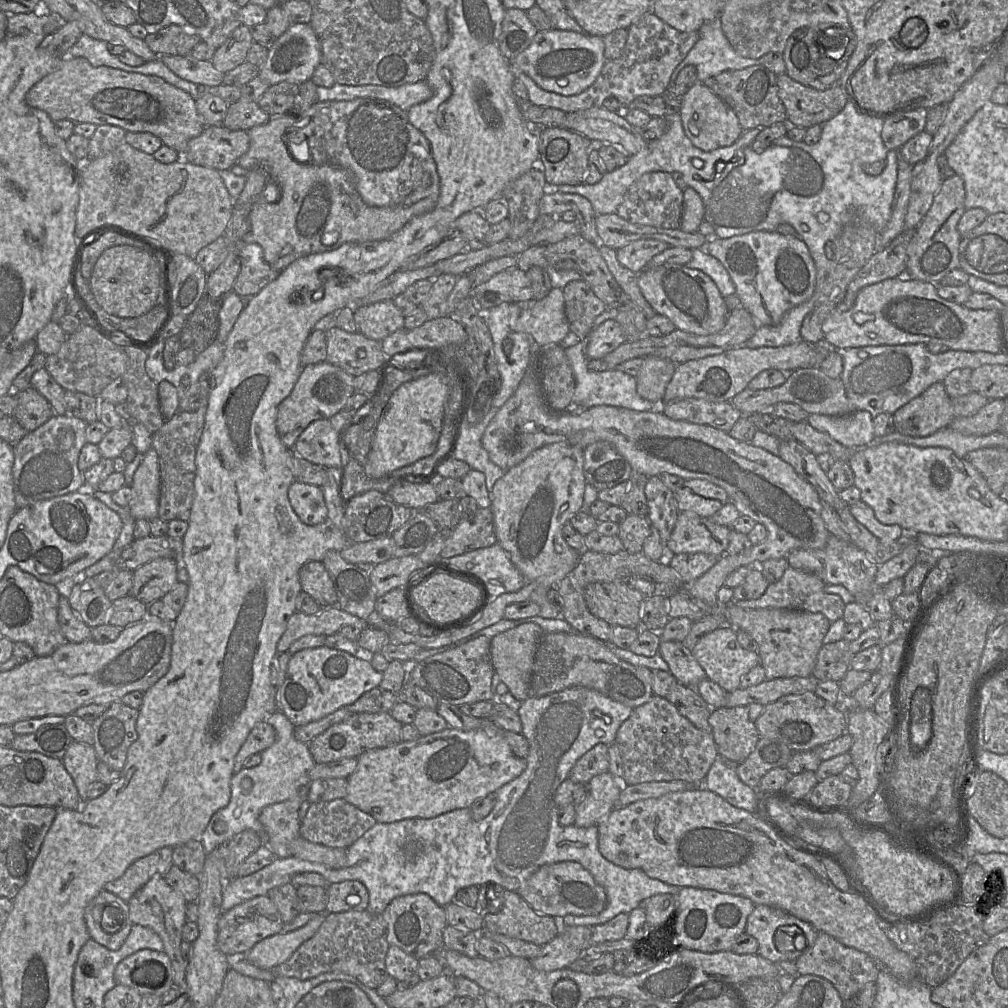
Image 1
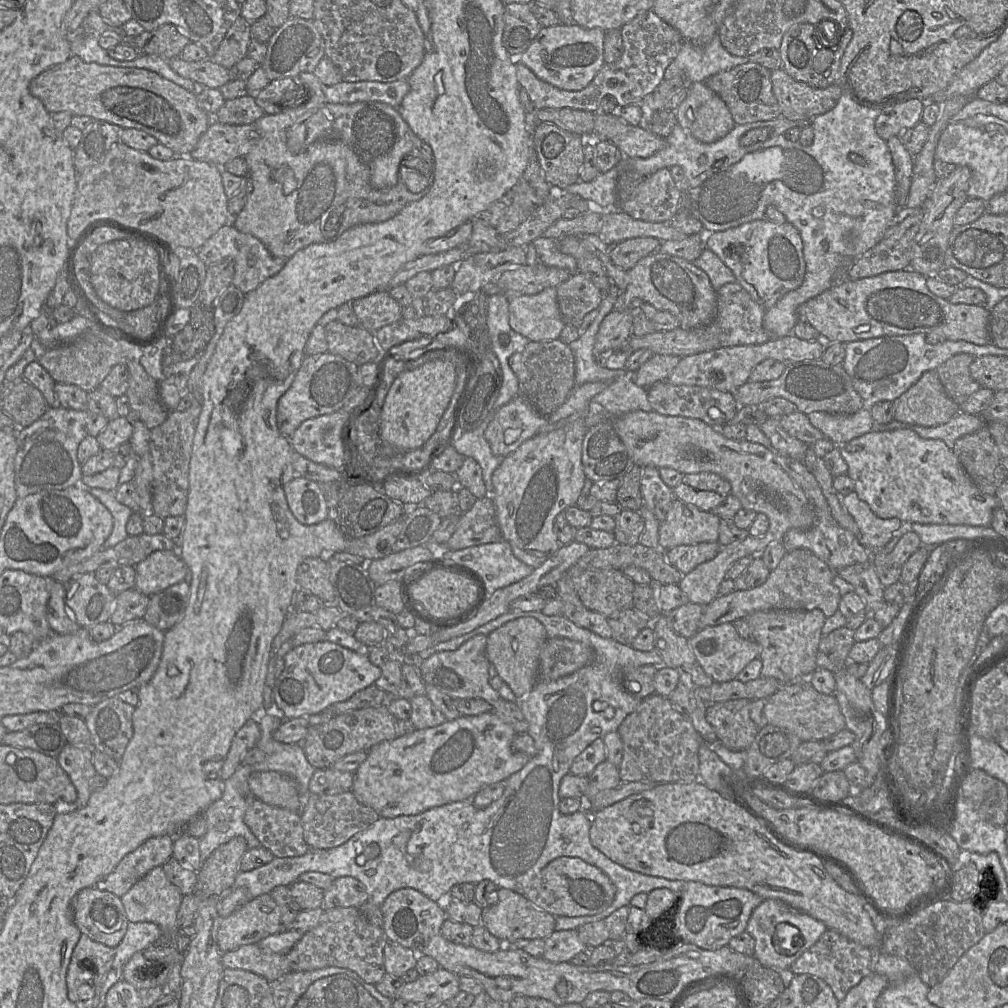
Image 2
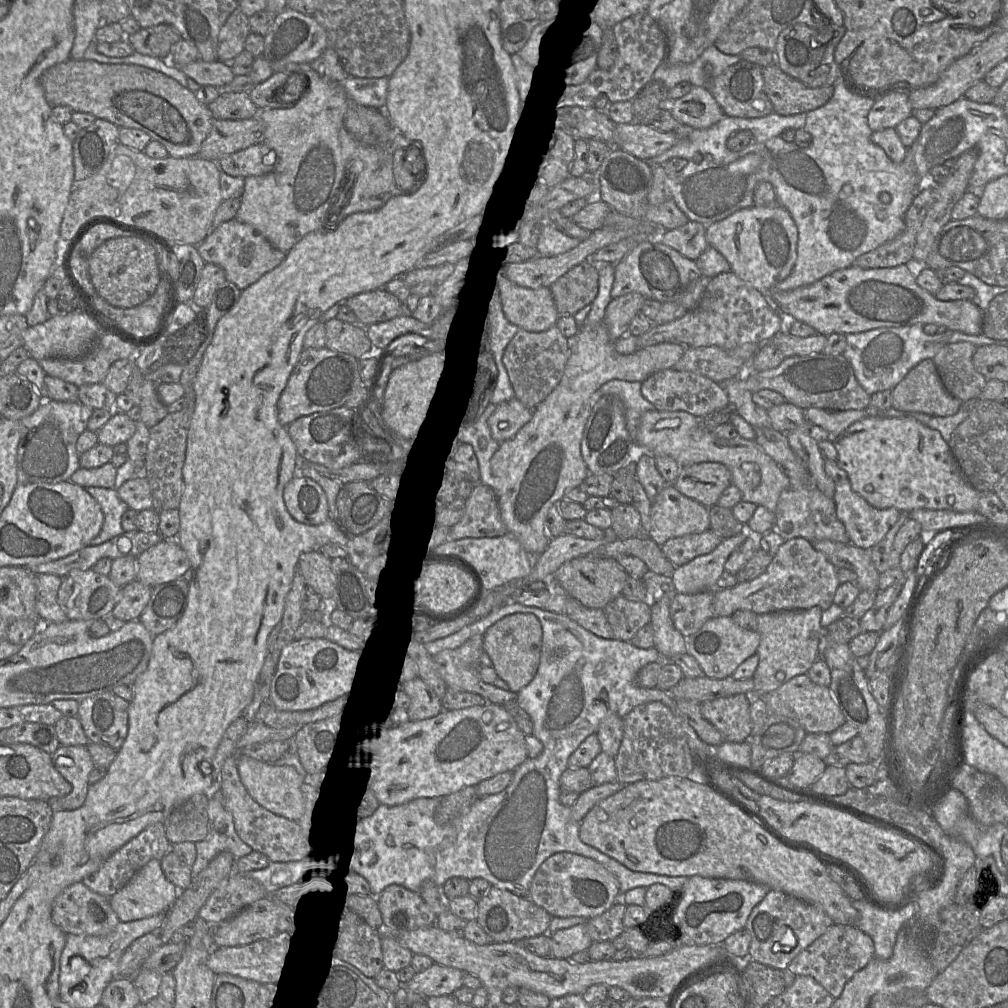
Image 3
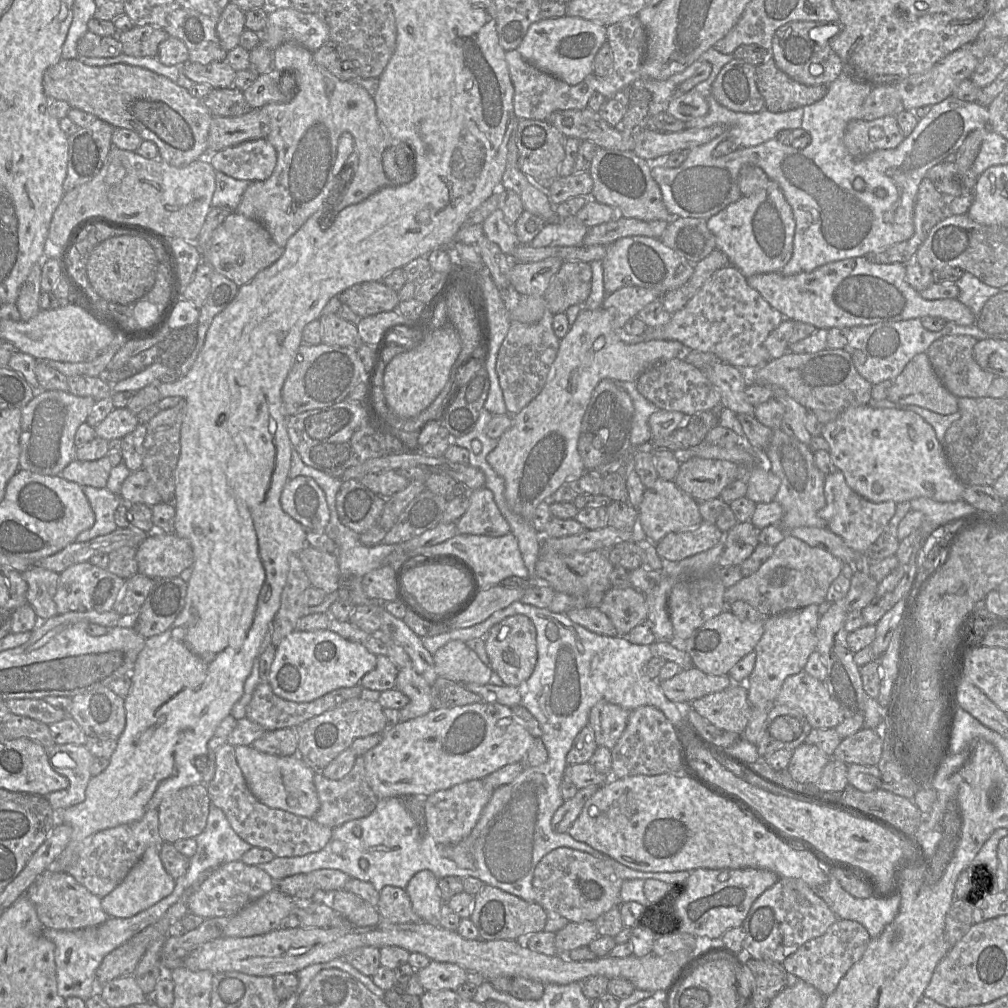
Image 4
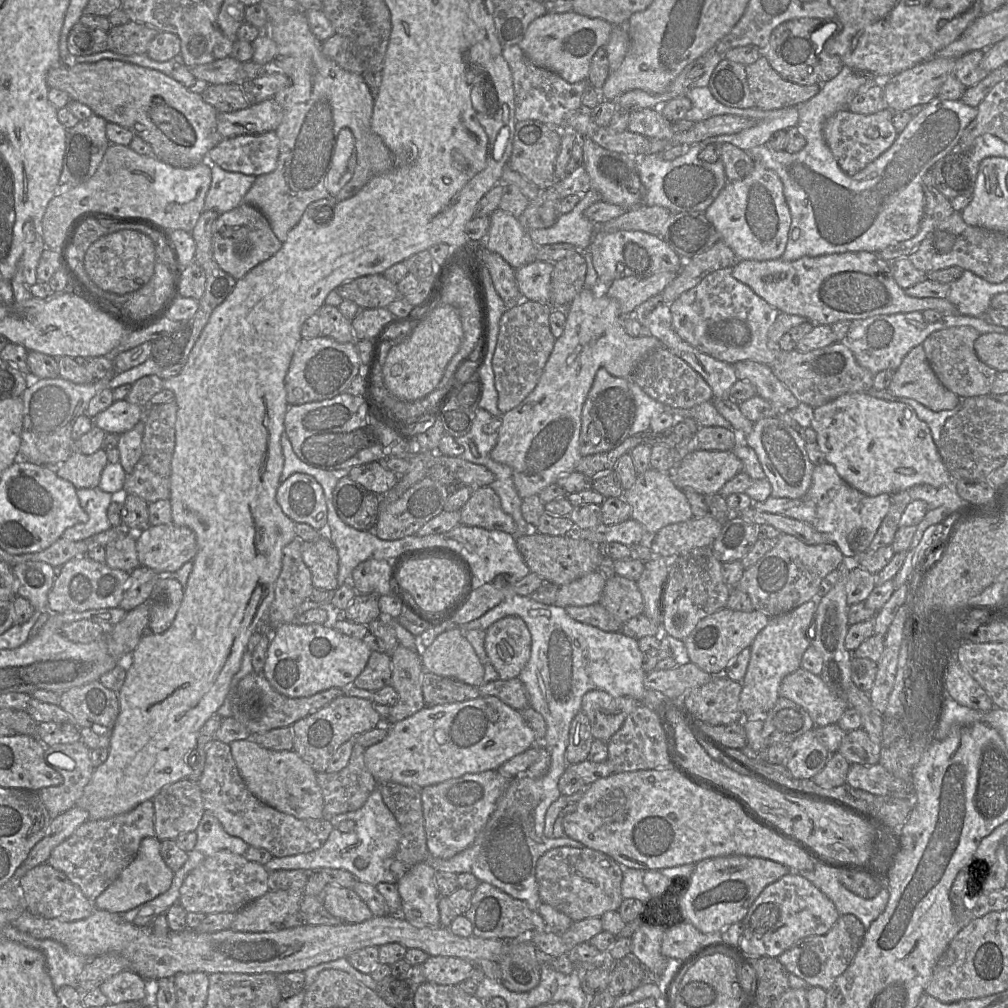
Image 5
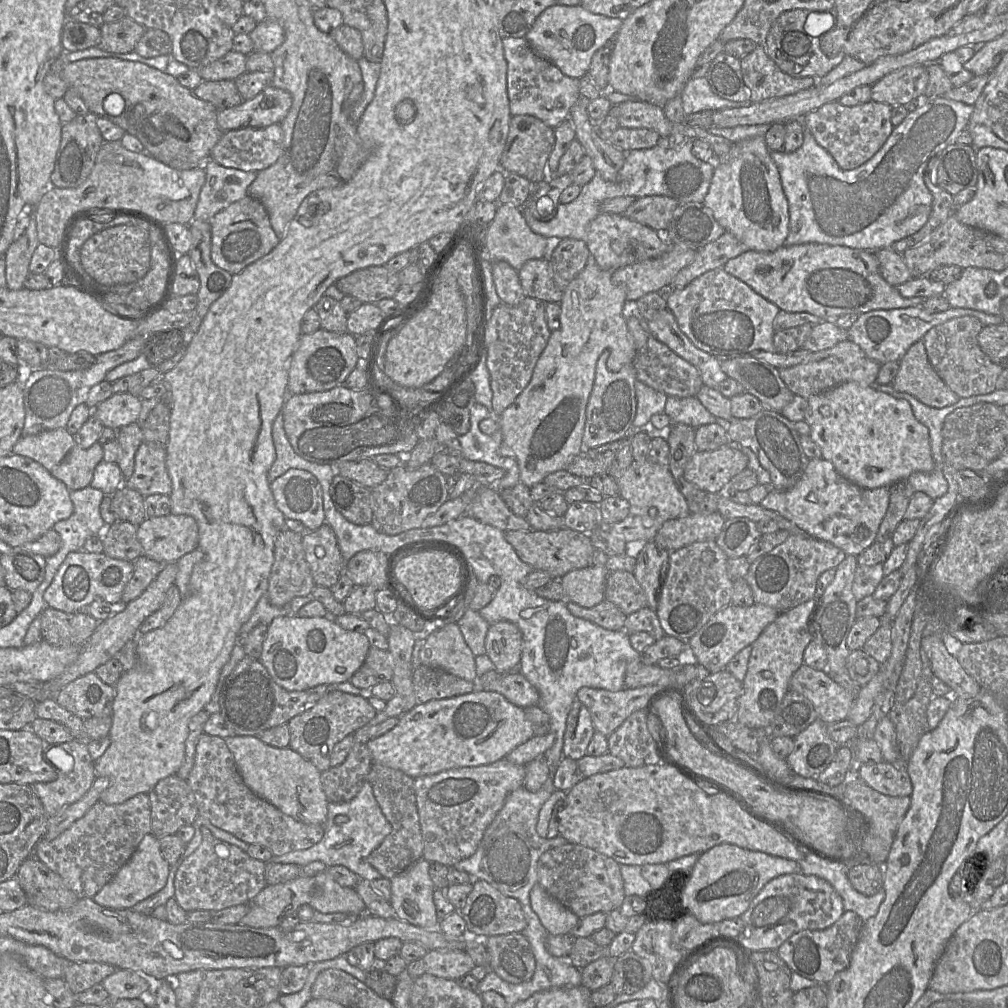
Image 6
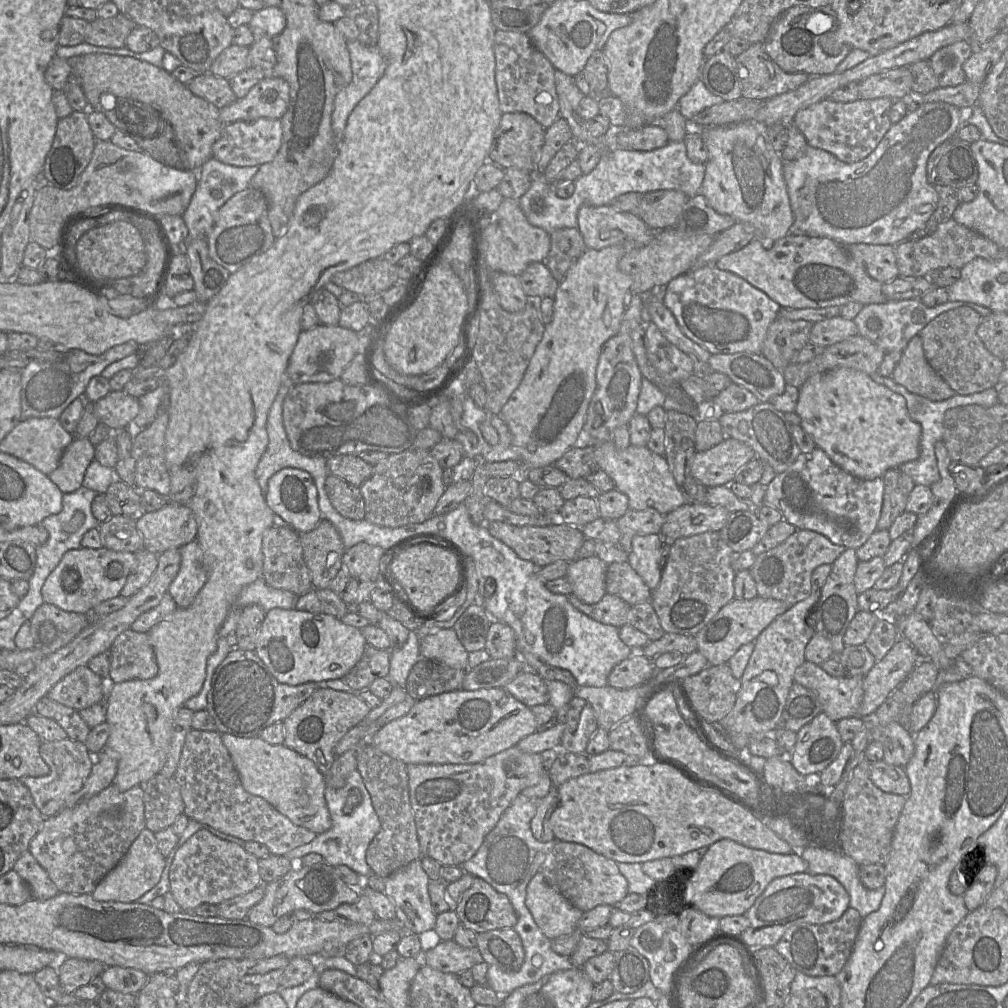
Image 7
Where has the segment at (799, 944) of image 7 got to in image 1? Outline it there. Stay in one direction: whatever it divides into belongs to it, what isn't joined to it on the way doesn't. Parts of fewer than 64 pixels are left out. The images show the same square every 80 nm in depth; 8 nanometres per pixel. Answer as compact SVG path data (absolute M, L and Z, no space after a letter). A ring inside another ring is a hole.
M819 933L813 947L804 950L795 964L798 975L816 975L828 980L844 1002L851 1000L866 984L876 982L879 973L869 955L841 944L826 933Z

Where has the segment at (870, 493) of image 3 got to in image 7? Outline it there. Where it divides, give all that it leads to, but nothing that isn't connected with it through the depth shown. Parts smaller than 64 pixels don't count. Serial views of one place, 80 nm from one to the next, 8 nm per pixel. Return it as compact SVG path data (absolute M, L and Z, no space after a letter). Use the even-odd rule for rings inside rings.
M840 367L824 373L816 374L810 377L800 388L799 398L795 410L801 418L801 427L807 432L816 443L816 446L822 449L829 458L845 472L862 480L873 480L882 477L883 474L891 469L898 468L900 465L917 459L920 455L921 425L913 421L907 410L906 399L887 388L884 385L876 383L870 375L852 368Z

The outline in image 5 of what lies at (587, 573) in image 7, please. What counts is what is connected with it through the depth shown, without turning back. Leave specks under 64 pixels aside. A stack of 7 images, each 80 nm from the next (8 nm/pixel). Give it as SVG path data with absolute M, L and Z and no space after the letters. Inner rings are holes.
M591 572L559 587L555 604L558 607L588 606L600 602L607 578L600 572Z

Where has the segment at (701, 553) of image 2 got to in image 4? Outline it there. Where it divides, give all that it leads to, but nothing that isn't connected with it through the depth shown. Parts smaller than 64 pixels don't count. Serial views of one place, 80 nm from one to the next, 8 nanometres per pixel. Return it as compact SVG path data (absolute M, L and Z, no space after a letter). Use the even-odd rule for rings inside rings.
M703 521L692 530L667 534L655 546L658 555L671 565L713 548L723 541L724 534L717 526Z

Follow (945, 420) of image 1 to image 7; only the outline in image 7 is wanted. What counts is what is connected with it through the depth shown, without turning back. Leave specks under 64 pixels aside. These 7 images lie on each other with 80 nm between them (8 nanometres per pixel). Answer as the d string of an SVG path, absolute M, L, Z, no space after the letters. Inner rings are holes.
M919 334L912 337L902 351L901 359L891 377L910 392L932 401L946 400L956 394L928 363Z

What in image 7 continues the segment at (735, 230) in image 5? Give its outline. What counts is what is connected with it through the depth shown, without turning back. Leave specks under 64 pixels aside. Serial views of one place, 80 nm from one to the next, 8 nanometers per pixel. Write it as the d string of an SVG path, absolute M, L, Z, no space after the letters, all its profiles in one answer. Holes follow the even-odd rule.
M744 121L695 129L708 153L701 193L718 213L752 225L755 238L769 249L775 241L790 233L794 219L783 176L784 161L768 141L768 125Z

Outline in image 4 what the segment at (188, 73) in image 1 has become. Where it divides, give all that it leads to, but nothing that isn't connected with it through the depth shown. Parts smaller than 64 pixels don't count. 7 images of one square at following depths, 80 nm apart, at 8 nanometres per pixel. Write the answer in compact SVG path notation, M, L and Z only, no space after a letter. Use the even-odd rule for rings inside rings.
M226 60L206 65L187 62L180 71L193 82L206 83L214 89L232 87L237 73Z

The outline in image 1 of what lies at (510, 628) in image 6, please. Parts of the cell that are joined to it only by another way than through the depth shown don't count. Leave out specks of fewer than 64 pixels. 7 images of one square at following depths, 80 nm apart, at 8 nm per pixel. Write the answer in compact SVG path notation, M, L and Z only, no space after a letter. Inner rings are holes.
M524 623L497 634L491 639L490 655L495 672L508 687L513 697L520 702L529 697L529 686L538 643L544 630L536 623Z

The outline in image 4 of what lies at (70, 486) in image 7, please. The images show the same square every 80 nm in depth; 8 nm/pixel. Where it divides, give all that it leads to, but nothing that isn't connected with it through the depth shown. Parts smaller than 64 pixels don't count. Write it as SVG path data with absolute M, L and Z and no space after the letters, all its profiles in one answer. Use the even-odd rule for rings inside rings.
M108 456L95 461L75 459L63 469L60 475L80 486L105 488L112 467Z

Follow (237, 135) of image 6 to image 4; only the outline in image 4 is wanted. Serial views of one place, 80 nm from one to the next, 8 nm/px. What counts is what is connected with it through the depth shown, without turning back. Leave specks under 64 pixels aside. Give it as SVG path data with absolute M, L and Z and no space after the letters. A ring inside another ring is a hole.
M261 138L207 154L206 158L215 171L234 179L264 181L276 167L277 151L266 138Z

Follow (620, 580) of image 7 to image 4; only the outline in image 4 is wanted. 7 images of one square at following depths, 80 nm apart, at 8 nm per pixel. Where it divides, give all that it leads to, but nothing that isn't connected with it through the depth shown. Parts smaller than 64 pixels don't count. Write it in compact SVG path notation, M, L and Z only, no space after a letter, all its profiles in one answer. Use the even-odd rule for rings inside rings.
M612 586L604 594L599 608L608 616L620 636L625 636L647 620L648 607L645 595L633 587Z

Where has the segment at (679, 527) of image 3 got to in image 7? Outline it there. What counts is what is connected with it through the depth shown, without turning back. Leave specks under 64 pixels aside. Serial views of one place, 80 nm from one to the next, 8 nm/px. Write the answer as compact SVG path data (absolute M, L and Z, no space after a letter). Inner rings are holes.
M607 440L594 444L594 456L598 467L614 482L615 489L627 496L630 509L655 509L666 516L686 503L665 457L652 452L647 446L630 445L624 450L619 450L611 440Z

